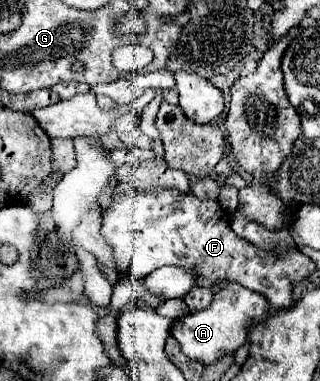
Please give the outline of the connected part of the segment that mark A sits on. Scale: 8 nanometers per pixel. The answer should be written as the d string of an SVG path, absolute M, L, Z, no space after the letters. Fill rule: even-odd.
M225 283L223 287L213 287L213 299L207 309L199 313L187 313L173 321L171 335L181 343L181 351L187 357L211 365L219 361L223 355L235 353L247 341L249 327L253 323L259 323L261 319L267 319L269 311L271 305L263 295L239 283Z

